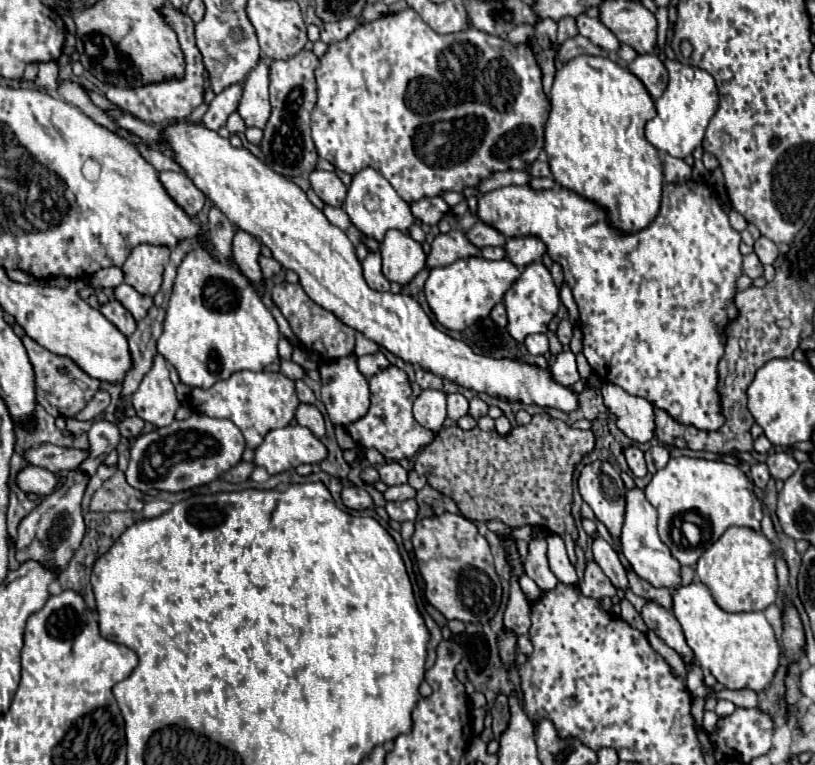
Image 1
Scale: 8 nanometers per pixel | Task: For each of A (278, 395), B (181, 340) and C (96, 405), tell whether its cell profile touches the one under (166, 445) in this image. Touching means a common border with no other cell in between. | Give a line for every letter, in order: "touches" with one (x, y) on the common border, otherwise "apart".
A: touches (226, 419)
B: apart
C: apart

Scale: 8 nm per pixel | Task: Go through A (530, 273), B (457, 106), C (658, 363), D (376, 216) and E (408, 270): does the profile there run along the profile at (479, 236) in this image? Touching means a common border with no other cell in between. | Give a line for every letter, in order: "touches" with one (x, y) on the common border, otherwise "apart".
A: apart
B: apart
C: touches (493, 227)
D: apart
E: apart

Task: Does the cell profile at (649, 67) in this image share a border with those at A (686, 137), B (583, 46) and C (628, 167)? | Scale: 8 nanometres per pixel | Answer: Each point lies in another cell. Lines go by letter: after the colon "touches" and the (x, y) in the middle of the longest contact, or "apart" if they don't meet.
A: touches (667, 81)
B: apart
C: touches (642, 83)

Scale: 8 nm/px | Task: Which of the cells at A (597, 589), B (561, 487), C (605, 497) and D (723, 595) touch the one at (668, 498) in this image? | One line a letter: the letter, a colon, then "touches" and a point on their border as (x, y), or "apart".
A: apart
B: apart
C: apart
D: touches (722, 534)

